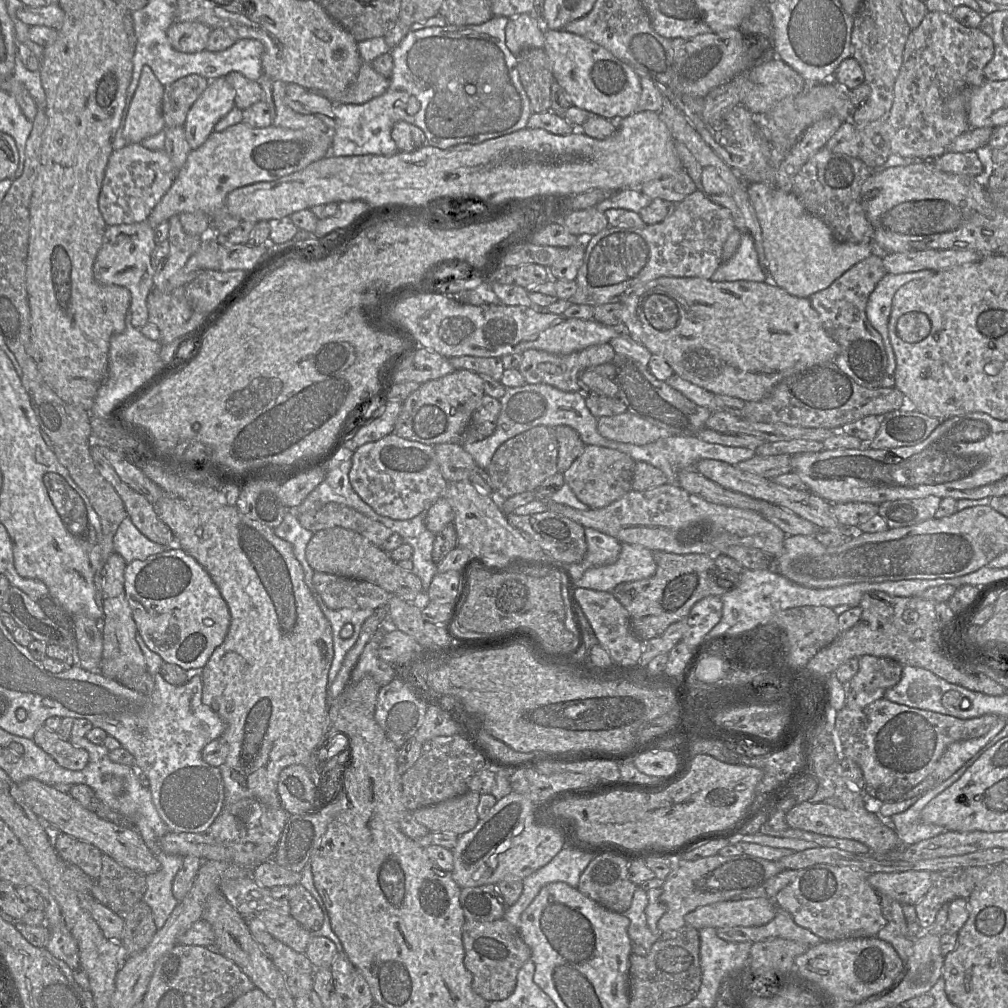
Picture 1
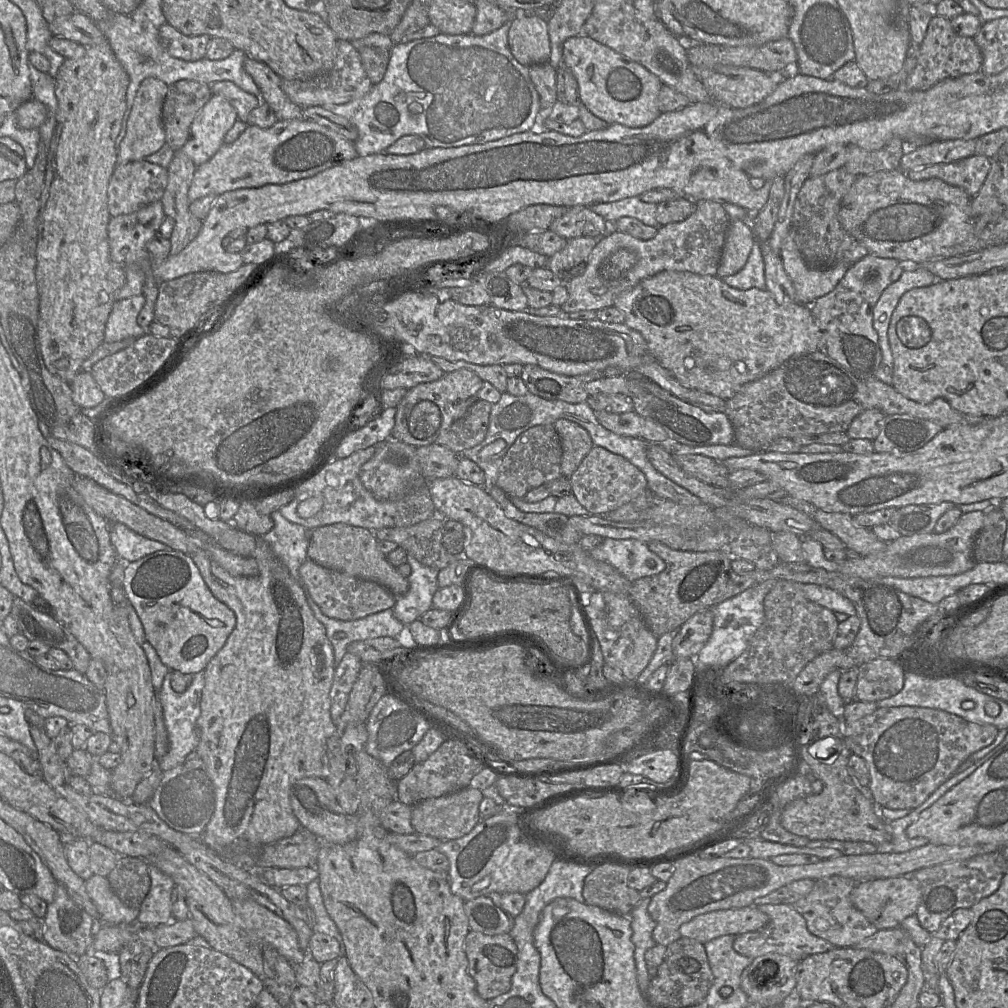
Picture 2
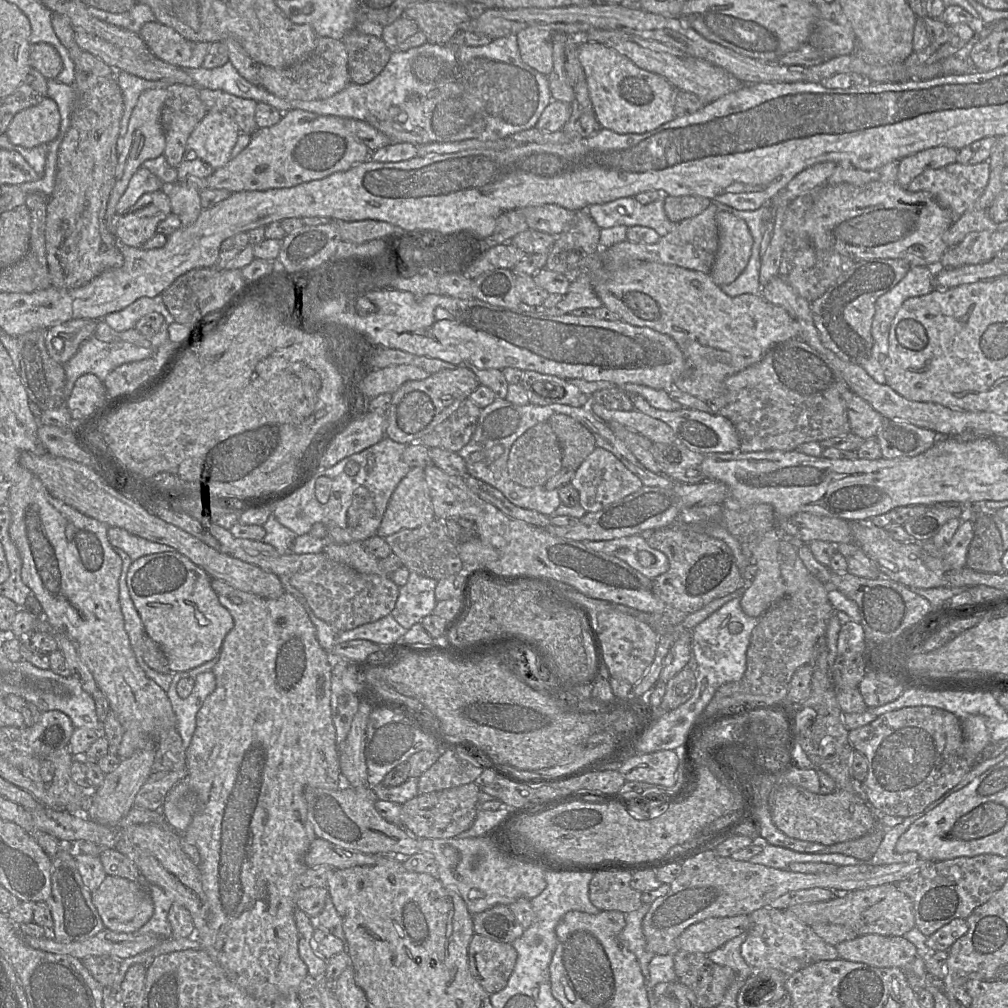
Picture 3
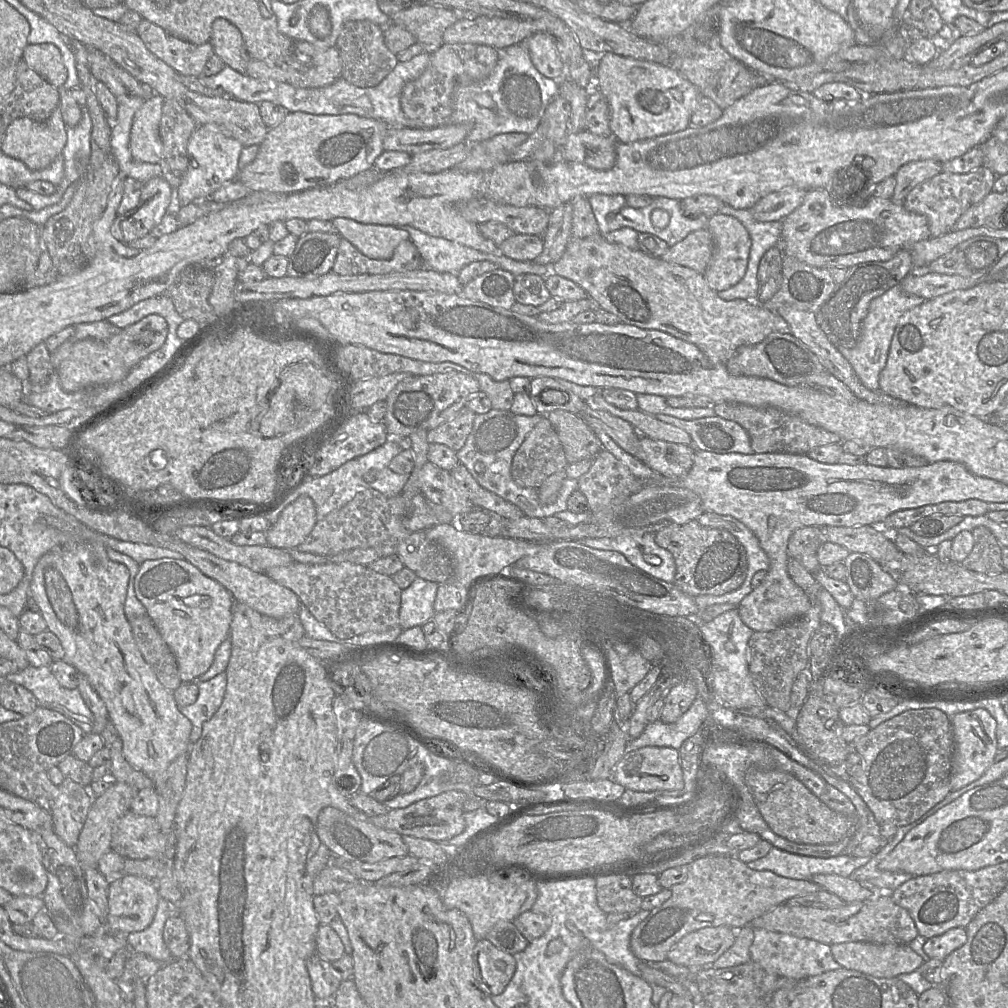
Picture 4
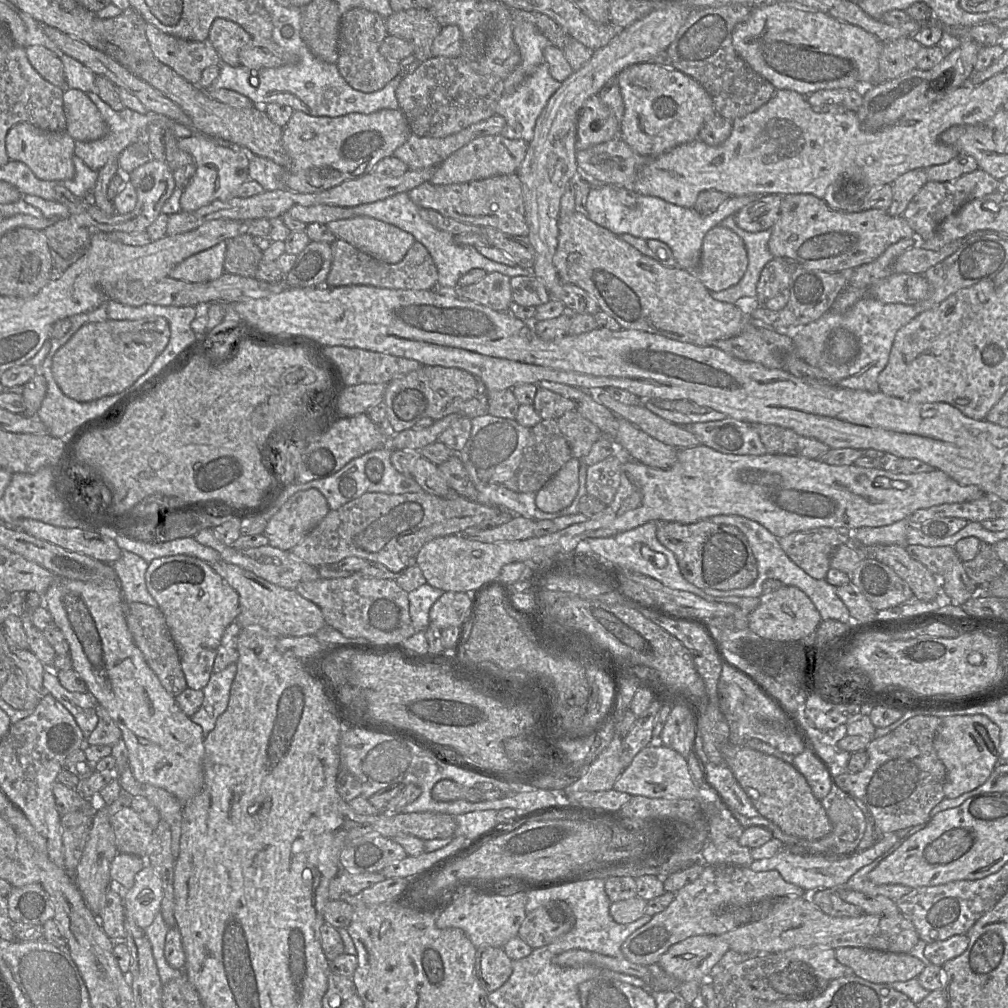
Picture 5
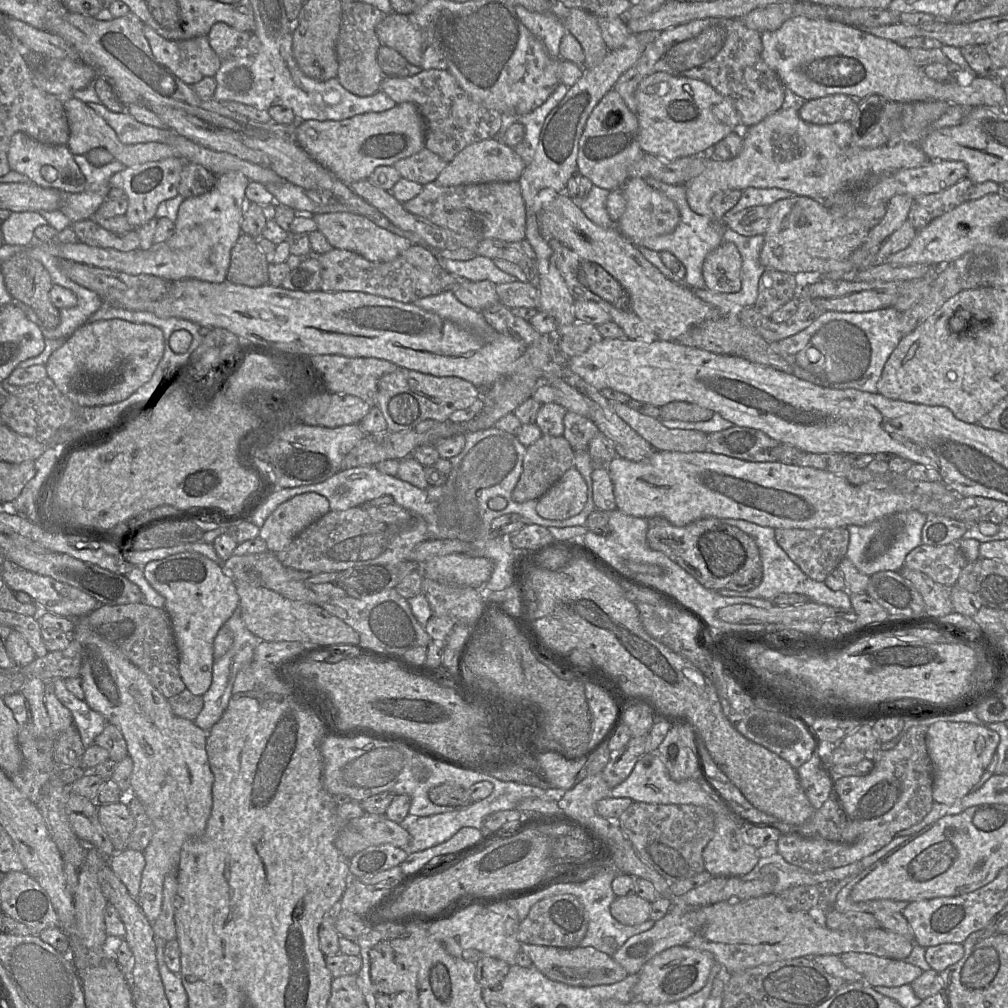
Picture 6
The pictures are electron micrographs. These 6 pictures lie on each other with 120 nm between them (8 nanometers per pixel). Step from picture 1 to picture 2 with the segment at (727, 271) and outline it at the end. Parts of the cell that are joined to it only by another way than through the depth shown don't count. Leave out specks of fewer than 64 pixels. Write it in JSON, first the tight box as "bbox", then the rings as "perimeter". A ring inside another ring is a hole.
{"bbox":[721,236,766,290],"perimeter":[[[755,236],[751,252],[744,267],[737,273],[721,279],[727,285],[740,290],[750,288],[766,289],[761,246]]]}

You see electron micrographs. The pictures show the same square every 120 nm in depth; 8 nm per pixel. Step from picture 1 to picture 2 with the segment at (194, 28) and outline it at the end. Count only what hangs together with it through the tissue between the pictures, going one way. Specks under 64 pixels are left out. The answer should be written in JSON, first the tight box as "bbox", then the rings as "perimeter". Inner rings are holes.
{"bbox":[159,22,211,61],"perimeter":[[[166,22],[159,28],[159,39],[174,58],[197,61],[206,55],[211,37],[207,34],[186,36]]]}

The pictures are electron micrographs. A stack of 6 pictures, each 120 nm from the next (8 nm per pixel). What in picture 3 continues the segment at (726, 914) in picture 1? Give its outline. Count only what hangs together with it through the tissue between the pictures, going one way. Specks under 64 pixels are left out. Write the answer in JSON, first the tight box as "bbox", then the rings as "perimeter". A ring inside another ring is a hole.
{"bbox":[677,915,751,954],"perimeter":[[[749,915],[710,917],[687,927],[677,938],[677,949],[708,954],[751,926]]]}

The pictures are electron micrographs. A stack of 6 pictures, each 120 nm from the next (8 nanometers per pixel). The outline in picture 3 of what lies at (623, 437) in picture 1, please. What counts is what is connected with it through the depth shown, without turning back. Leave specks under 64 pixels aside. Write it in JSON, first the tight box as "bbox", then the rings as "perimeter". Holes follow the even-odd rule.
{"bbox":[589,401,676,444],"perimeter":[[[592,401],[589,407],[592,413],[603,422],[617,422],[643,435],[653,443],[665,444],[676,441],[675,434],[668,424],[638,410],[609,410],[603,405]]]}

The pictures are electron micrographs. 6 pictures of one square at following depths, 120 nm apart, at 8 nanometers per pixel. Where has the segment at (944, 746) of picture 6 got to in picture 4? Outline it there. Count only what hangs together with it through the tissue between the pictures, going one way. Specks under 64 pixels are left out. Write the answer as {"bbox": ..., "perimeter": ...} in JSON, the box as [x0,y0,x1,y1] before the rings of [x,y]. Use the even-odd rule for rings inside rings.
{"bbox":[950,709,997,791],"perimeter":[[[985,709],[960,712],[950,717],[954,746],[951,760],[951,791],[965,787],[980,778],[994,763],[997,753],[996,720]]]}

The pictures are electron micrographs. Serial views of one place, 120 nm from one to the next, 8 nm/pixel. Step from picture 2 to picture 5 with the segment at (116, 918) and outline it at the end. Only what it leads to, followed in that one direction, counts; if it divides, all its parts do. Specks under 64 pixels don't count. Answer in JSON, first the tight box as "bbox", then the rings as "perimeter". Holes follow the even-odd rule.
{"bbox":[122,864,163,929],"perimeter":[[[146,864],[135,876],[132,888],[122,891],[124,916],[145,929],[161,911],[163,886],[153,867]]]}

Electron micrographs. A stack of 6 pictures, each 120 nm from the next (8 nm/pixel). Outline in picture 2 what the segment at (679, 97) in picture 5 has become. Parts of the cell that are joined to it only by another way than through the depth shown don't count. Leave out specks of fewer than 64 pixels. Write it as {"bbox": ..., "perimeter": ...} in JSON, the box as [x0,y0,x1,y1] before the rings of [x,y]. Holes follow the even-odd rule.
{"bbox":[562,34,663,128],"perimeter":[[[581,34],[563,44],[562,66],[575,76],[579,101],[596,117],[610,124],[640,128],[651,124],[661,112],[657,97],[663,86],[660,79],[638,63]]]}

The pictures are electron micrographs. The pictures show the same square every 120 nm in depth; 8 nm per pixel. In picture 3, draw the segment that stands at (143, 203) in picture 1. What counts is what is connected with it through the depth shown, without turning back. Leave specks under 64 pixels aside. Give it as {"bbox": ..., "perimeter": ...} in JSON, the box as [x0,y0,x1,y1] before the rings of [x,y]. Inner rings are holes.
{"bbox":[116,166,166,214],"perimeter":[[[142,166],[139,167],[131,176],[124,193],[116,204],[116,214],[123,214],[133,206],[143,194],[162,190],[164,187],[166,186],[160,179],[148,169]]]}

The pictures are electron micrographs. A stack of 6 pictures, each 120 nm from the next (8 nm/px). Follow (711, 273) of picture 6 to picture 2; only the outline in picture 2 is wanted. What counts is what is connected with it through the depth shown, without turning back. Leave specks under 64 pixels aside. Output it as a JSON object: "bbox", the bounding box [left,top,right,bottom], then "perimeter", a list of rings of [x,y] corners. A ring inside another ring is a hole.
{"bbox":[716,219,753,278],"perimeter":[[[730,219],[716,276],[723,278],[740,271],[747,262],[753,243],[750,222]]]}

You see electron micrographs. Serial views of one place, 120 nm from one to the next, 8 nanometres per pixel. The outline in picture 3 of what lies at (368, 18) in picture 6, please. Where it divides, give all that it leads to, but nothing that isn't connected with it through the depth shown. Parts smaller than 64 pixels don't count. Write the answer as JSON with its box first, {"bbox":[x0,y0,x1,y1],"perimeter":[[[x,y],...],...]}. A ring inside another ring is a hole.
{"bbox":[341,30,394,85],"perimeter":[[[356,30],[346,33],[341,41],[348,54],[350,82],[354,84],[364,85],[375,79],[394,52],[382,38]]]}

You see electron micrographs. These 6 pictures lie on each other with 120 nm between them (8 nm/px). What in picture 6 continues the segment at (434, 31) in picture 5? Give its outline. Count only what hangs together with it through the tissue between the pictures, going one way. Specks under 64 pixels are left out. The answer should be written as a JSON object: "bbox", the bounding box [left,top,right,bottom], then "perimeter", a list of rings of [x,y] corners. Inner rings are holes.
{"bbox":[376,13,427,67],"perimeter":[[[389,13],[376,27],[381,46],[400,53],[409,64],[420,67],[427,45],[423,35],[410,15]]]}

